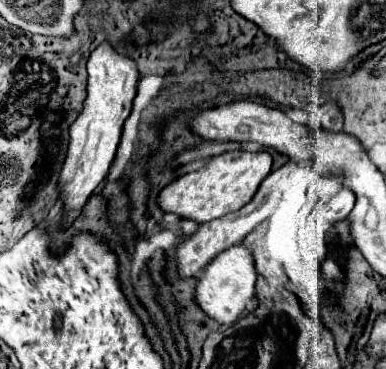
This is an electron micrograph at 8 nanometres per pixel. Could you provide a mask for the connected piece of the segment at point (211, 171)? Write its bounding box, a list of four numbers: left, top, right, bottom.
[159,150,273,222]

